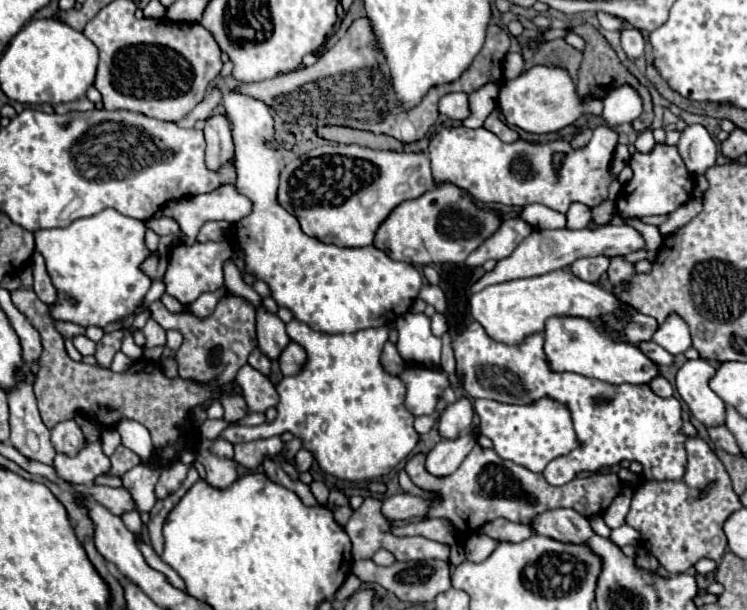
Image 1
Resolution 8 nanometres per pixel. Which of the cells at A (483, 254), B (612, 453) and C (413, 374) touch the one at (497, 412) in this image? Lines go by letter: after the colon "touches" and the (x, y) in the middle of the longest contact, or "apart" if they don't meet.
A: apart
B: touches (539, 400)
C: apart

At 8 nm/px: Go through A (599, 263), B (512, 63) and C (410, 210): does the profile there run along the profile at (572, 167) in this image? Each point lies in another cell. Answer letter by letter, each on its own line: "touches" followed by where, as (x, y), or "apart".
A: apart
B: apart
C: touches (458, 187)

